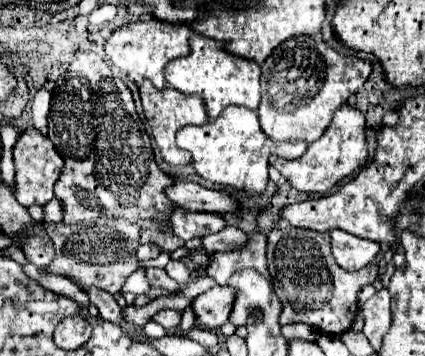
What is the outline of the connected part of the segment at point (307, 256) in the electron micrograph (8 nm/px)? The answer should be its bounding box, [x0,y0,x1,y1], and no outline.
[267,228,379,334]

